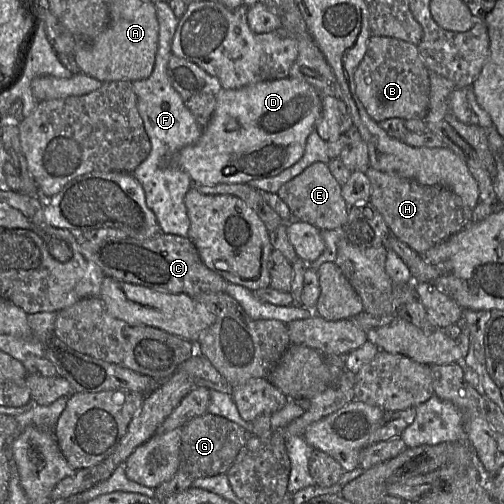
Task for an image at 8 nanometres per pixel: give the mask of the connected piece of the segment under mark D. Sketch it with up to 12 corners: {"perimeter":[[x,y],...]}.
{"perimeter":[[293,77],[222,88],[167,158],[198,185],[301,159],[321,100]]}

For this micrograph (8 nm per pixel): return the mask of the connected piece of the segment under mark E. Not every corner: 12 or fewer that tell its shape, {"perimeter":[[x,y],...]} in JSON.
{"perimeter":[[315,162],[277,195],[293,219],[320,230],[349,210],[328,164]]}

